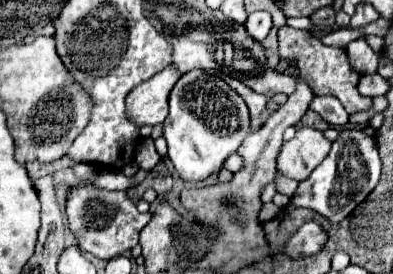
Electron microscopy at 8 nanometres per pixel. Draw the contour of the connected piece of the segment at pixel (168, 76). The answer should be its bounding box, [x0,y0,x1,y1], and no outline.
[125,67,181,127]

